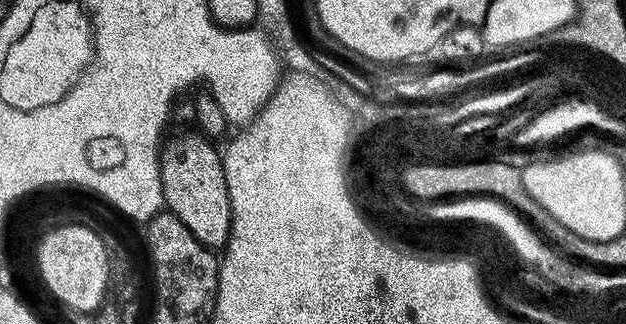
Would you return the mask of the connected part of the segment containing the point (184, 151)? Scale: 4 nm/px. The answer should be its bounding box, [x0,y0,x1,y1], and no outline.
[160,134,232,250]

